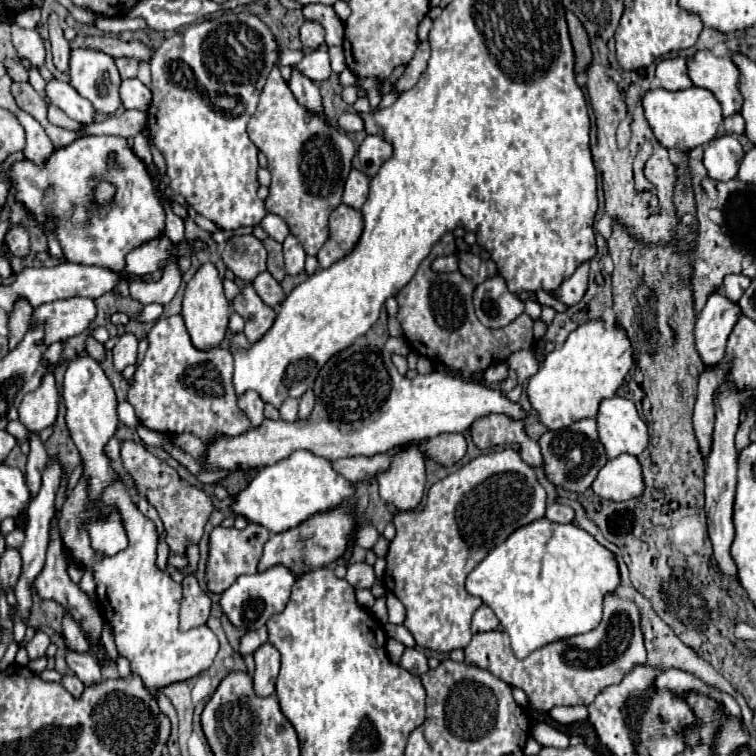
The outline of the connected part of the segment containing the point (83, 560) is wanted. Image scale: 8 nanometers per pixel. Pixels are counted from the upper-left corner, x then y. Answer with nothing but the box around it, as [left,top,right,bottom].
[60,476,218,692]

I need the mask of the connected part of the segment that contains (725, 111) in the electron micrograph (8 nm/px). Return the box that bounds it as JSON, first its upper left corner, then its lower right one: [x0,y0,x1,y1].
[688,50,742,116]

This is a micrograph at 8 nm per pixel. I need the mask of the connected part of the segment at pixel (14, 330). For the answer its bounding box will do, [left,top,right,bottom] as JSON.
[8,302,32,350]

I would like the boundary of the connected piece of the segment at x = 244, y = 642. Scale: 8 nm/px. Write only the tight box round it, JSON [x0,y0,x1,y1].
[239,628,268,656]

